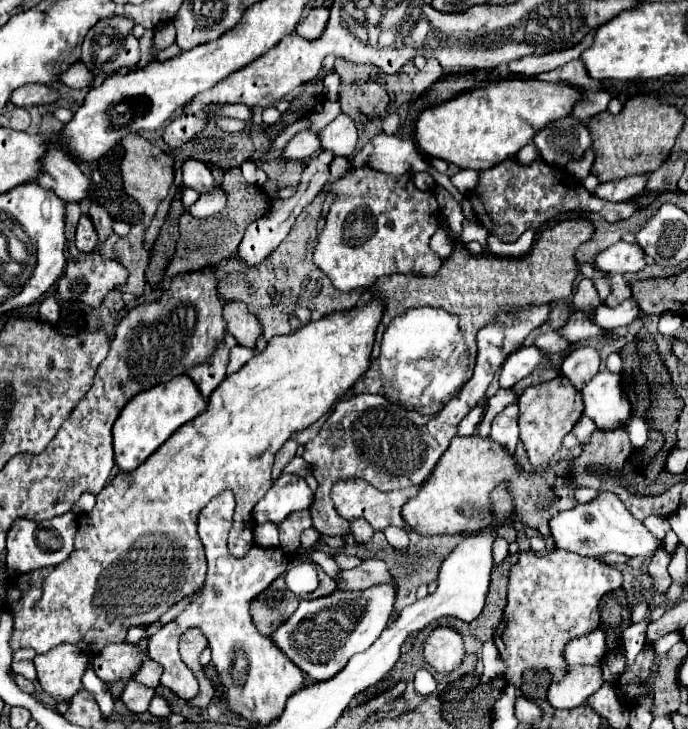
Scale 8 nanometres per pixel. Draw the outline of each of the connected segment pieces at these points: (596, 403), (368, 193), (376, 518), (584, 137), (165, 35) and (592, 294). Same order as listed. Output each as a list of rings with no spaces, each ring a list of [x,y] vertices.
[[[598,372],[582,390],[584,416],[588,416],[598,430],[616,430],[630,418],[630,402],[620,388],[620,376],[612,372]]]
[[[352,168],[344,178],[332,184],[332,192],[334,202],[314,248],[314,264],[330,278],[338,292],[366,288],[366,284],[372,284],[378,278],[390,274],[412,274],[424,278],[434,278],[438,274],[442,260],[428,248],[428,242],[438,230],[440,206],[432,192],[424,192],[414,186],[412,174],[390,176],[374,168]]]
[[[340,480],[340,482],[334,484],[330,496],[332,496],[334,508],[338,510],[338,514],[344,520],[352,522],[356,518],[364,518],[374,530],[384,530],[386,526],[402,526],[402,528],[406,528],[400,510],[406,504],[406,500],[416,496],[416,492],[418,492],[418,486],[412,486],[412,488],[406,488],[406,490],[394,490],[394,492],[380,492],[380,490],[372,488],[364,480]]]
[[[568,116],[536,132],[534,144],[542,152],[544,162],[560,166],[560,162],[580,158],[590,148],[590,134],[582,120]]]
[[[168,22],[168,24],[164,24],[164,26],[160,26],[156,30],[156,34],[154,34],[154,46],[156,48],[166,48],[166,46],[174,44],[174,38],[176,38],[176,30],[174,30],[172,22]]]
[[[582,278],[580,280],[580,284],[578,284],[578,288],[576,288],[576,294],[570,298],[570,302],[578,308],[578,310],[582,310],[582,312],[590,312],[590,310],[594,310],[598,304],[600,304],[600,296],[598,296],[598,290],[596,290],[596,286],[594,286],[594,280],[590,280],[590,278]]]

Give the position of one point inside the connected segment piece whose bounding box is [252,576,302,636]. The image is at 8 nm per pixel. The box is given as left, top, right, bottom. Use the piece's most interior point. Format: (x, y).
(269, 608)

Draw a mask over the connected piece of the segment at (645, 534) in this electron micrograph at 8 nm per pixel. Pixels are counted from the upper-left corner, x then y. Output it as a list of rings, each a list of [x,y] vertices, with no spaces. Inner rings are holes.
[[[598,492],[598,496],[586,504],[578,504],[570,510],[560,512],[550,520],[552,540],[556,548],[576,552],[580,556],[594,556],[600,558],[608,552],[626,554],[630,558],[634,556],[650,556],[654,550],[662,548],[664,544],[656,540],[642,522],[638,522],[626,506],[620,502],[620,498],[612,492]]]

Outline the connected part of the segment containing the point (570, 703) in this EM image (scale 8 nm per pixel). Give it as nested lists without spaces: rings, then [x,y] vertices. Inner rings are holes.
[[[570,666],[570,674],[564,674],[560,682],[550,686],[548,700],[554,708],[576,708],[602,684],[602,670],[598,666]]]

